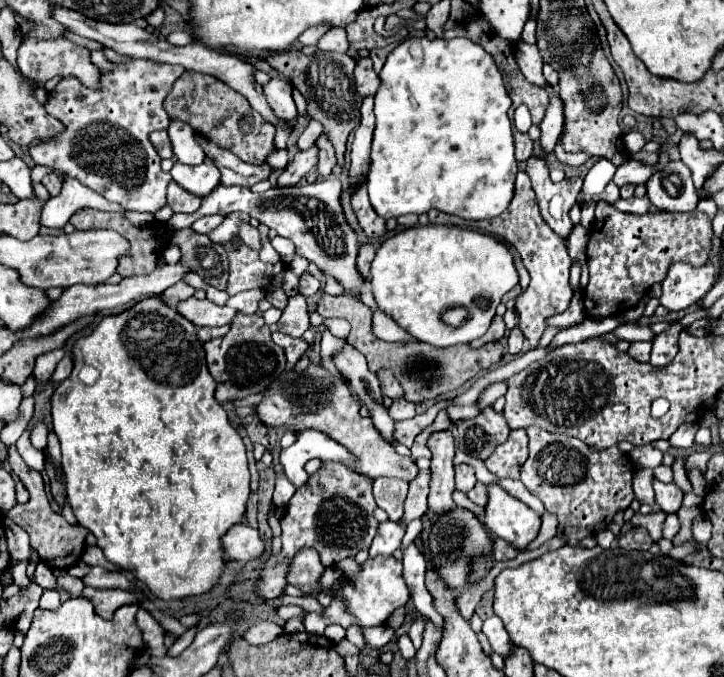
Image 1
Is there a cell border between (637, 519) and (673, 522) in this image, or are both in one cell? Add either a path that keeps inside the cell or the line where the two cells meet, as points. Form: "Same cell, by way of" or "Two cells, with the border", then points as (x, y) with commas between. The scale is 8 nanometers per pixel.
Two cells, with the border (662, 538), (663, 523), (667, 518), (667, 514)

